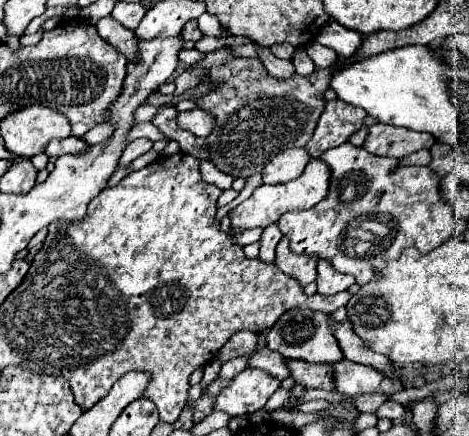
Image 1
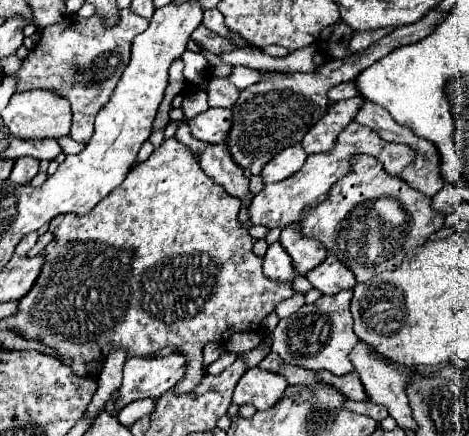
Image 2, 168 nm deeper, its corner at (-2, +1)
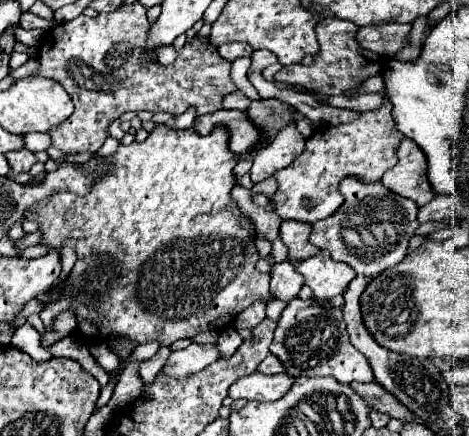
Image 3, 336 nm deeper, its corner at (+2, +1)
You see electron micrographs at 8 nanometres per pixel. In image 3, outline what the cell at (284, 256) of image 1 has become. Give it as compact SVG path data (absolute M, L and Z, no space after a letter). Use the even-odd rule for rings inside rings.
M283 220L281 224L281 240L289 248L289 258L311 258L319 252L317 246L309 242L311 226L307 222L297 222L297 220Z

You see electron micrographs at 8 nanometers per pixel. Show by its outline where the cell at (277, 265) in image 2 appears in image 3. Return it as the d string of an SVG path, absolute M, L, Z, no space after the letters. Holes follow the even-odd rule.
M281 262L273 266L271 272L271 296L275 300L291 302L299 296L301 286L305 284L305 278L295 270L291 262Z

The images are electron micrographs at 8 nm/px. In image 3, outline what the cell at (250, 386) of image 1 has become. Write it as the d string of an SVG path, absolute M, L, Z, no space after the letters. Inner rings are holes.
M253 372L233 382L229 388L229 396L233 400L245 398L245 400L257 400L257 402L275 402L289 392L293 382L295 380L289 374L267 376L267 374Z

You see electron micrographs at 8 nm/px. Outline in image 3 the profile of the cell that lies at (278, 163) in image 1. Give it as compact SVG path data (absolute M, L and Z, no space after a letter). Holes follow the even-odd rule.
M287 124L285 128L281 128L281 132L273 138L273 144L261 148L261 152L255 154L255 162L249 172L253 184L267 180L277 170L291 164L293 158L303 152L303 148L305 138L297 132L295 124Z

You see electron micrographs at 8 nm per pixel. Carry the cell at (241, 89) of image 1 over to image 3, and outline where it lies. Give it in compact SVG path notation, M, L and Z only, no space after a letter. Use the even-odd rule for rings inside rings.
M257 100L251 102L251 108L247 110L249 118L261 128L265 142L269 144L273 140L273 136L277 136L277 132L289 124L295 122L295 116L289 112L287 104L281 104L279 100Z

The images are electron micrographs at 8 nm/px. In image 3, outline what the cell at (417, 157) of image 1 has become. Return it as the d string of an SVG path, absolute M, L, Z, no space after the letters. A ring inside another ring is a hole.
M385 102L377 110L363 112L357 120L319 128L311 138L307 138L305 150L283 170L275 174L279 184L277 196L273 196L273 206L283 220L299 220L313 224L335 214L345 198L339 192L339 184L347 176L371 184L381 180L383 172L397 164L397 148L403 134L397 130L391 116L391 102Z

